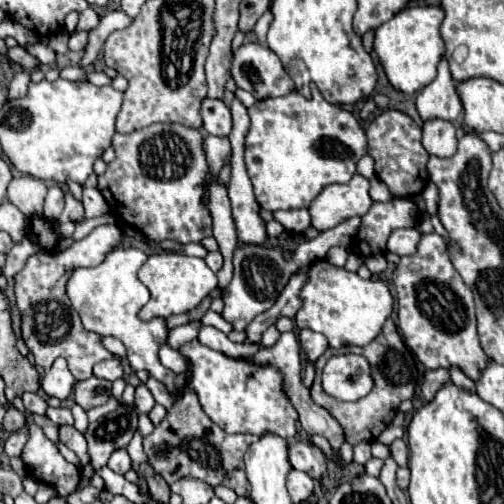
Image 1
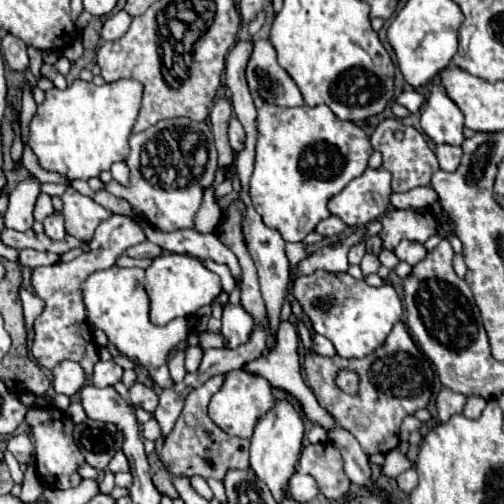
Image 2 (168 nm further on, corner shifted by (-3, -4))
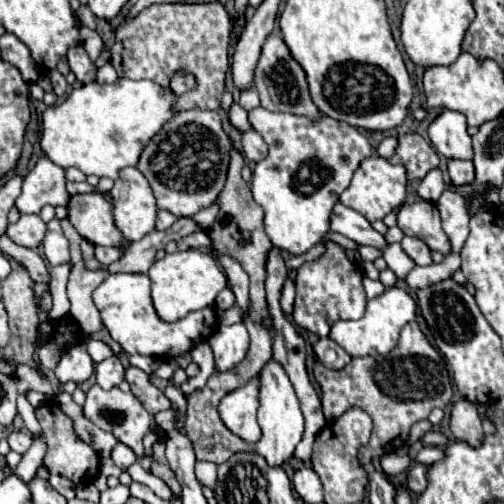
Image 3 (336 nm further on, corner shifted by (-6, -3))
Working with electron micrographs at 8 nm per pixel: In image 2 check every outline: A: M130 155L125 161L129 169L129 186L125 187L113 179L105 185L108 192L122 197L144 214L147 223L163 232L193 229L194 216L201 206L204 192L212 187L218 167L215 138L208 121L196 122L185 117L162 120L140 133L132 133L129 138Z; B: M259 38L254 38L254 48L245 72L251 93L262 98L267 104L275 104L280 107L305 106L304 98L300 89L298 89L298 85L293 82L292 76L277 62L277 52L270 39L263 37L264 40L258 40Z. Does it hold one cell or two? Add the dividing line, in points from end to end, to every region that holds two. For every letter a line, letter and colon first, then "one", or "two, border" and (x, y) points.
A: one
B: one

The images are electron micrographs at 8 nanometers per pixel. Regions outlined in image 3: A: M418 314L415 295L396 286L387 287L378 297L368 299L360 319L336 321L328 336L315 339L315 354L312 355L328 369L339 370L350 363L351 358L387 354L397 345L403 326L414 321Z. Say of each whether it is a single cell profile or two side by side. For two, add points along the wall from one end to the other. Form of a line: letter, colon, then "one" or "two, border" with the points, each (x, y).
A: two, border (327, 336), (334, 340), (351, 357)

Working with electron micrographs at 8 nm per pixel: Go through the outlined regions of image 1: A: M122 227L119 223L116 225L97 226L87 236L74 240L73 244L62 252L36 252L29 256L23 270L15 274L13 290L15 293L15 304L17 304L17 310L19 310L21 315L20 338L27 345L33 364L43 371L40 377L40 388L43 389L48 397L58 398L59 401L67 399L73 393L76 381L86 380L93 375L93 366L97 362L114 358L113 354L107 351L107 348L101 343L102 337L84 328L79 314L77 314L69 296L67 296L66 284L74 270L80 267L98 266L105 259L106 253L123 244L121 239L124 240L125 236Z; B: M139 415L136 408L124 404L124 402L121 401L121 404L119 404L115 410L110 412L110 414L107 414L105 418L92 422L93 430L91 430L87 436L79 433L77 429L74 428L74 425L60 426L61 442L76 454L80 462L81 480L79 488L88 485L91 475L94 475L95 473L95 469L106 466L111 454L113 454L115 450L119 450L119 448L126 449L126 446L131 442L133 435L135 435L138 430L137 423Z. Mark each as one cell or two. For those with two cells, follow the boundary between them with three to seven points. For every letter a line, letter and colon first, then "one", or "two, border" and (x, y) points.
A: two, border (43, 371), (61, 356), (76, 380)
B: two, border (84, 436), (90, 461), (81, 468)

